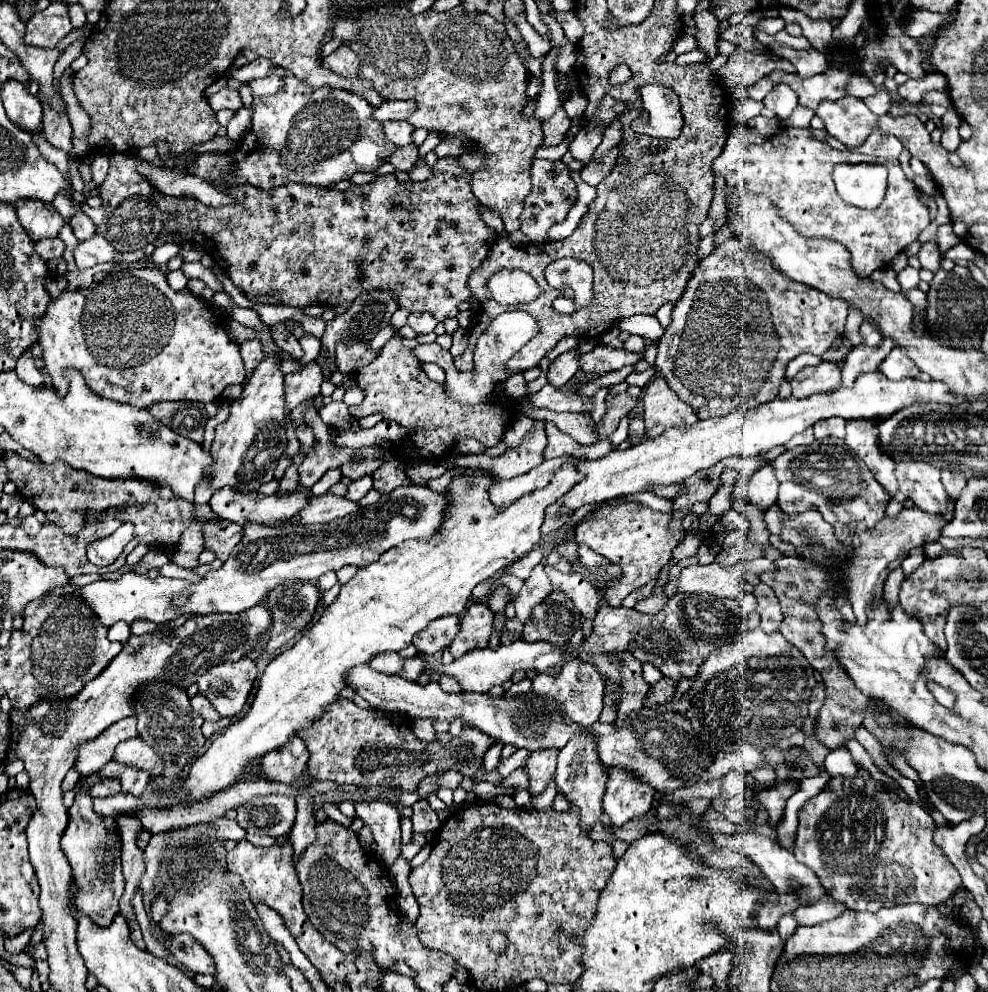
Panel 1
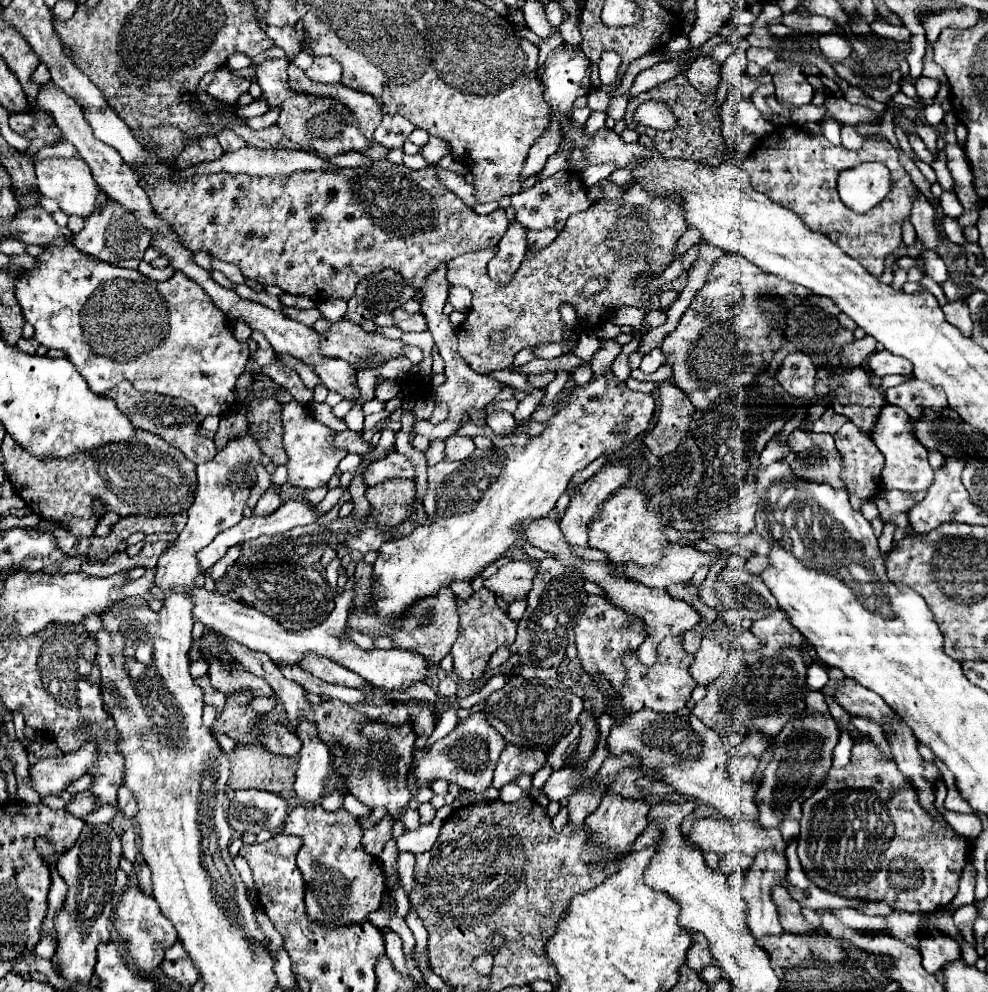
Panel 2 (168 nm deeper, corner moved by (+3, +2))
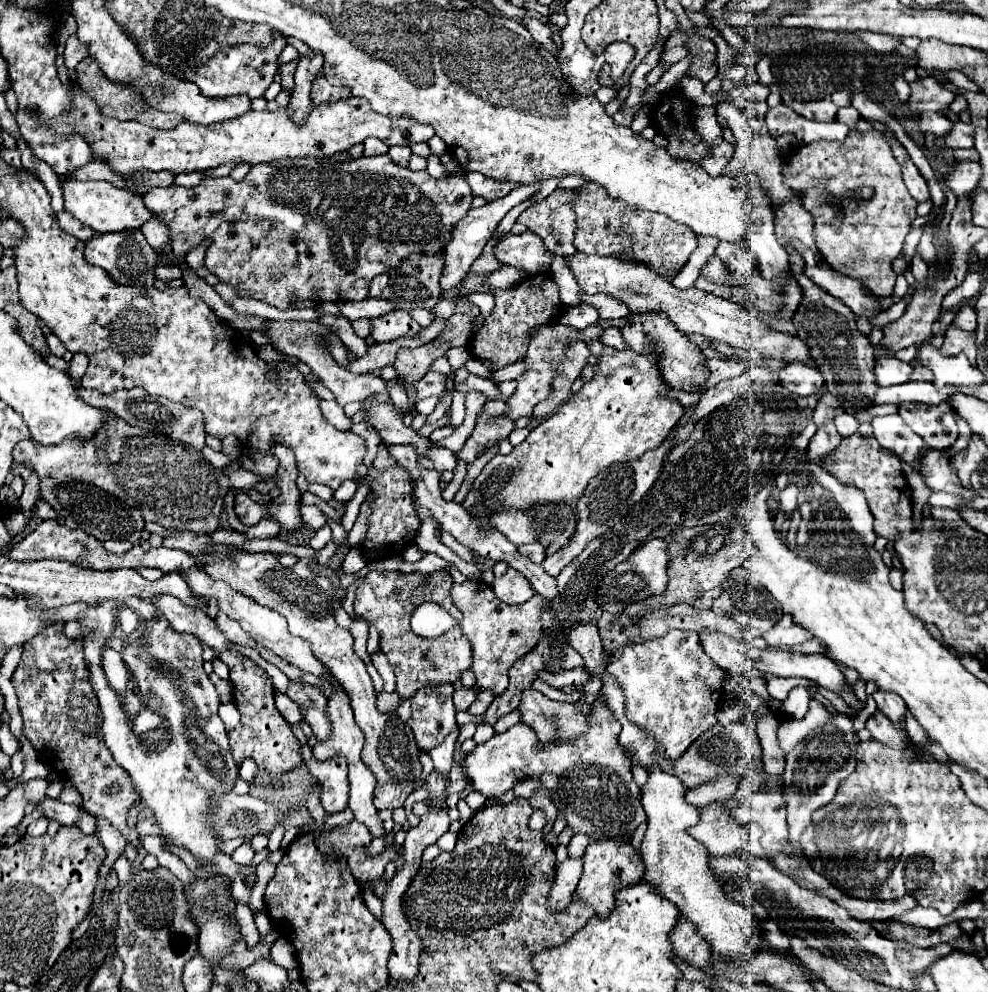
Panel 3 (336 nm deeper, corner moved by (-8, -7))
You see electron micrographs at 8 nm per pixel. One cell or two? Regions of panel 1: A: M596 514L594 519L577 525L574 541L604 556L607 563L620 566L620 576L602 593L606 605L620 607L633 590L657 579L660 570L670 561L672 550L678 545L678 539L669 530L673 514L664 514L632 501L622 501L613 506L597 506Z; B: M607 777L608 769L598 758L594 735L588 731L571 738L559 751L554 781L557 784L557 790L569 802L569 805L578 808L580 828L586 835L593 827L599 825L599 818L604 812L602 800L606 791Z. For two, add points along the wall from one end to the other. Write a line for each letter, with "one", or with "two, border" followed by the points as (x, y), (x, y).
A: one
B: one

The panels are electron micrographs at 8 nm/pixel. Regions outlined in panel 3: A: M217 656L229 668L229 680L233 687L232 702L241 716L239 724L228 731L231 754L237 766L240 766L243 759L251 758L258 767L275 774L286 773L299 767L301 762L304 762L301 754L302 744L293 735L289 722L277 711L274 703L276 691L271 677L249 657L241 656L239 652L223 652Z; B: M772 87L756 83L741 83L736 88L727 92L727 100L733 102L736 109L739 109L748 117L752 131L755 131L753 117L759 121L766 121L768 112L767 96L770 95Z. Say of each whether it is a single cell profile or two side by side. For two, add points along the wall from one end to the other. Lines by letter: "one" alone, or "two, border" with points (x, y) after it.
A: one
B: one

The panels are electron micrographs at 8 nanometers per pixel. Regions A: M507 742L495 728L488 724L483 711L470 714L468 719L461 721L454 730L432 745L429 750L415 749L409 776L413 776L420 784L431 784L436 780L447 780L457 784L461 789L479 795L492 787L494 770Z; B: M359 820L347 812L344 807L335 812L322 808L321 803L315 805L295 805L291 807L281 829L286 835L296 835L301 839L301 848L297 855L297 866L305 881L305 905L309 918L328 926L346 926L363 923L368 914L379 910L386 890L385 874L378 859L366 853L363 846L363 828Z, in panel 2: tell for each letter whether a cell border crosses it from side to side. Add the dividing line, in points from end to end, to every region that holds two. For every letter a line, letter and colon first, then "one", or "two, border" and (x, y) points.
A: one
B: one

